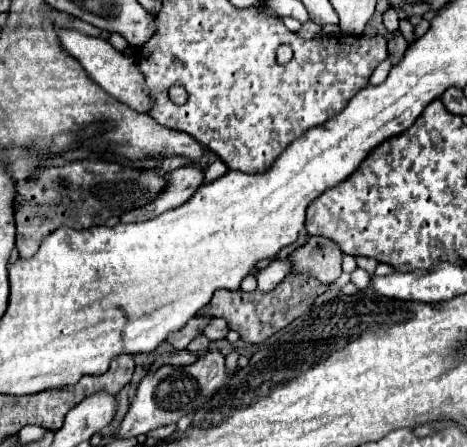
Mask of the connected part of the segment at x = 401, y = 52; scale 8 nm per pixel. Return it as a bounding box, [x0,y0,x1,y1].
[389,34,409,64]

